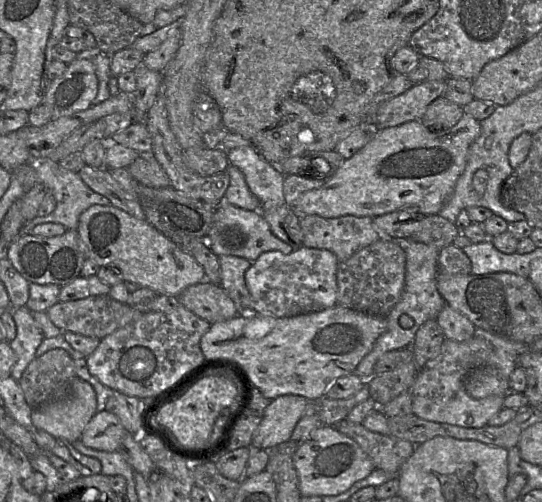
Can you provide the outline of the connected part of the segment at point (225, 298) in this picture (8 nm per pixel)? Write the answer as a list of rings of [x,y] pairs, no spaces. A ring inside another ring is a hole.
[[[208,281],[187,287],[177,297],[181,305],[210,324],[226,321],[240,314],[224,289]]]

